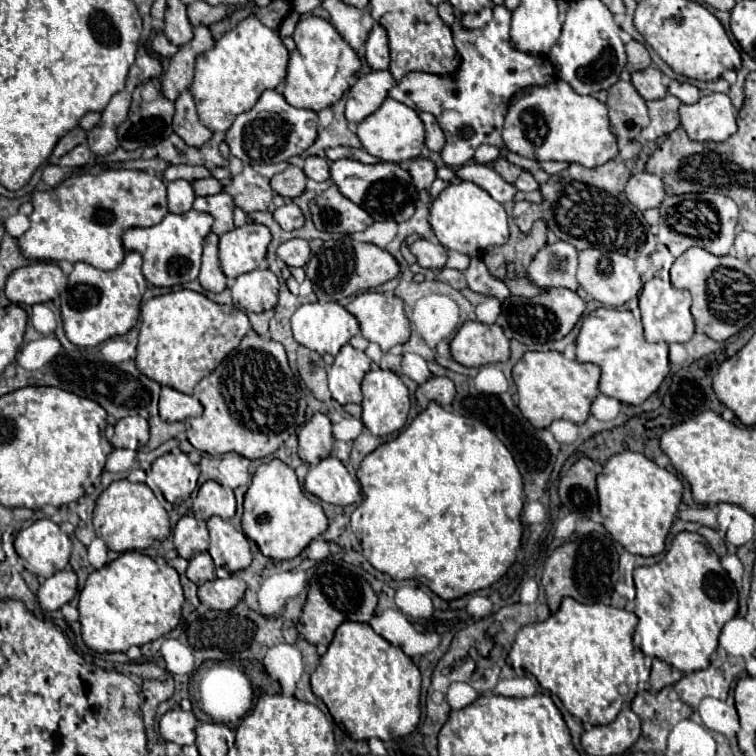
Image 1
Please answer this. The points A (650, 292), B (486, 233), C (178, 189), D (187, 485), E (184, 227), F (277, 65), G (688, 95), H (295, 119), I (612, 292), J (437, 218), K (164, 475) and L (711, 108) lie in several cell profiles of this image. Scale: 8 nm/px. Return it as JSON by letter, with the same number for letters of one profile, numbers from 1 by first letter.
{"A":1,"B":2,"C":3,"D":4,"E":5,"F":6,"G":7,"H":8,"I":9,"J":2,"K":4,"L":10}

